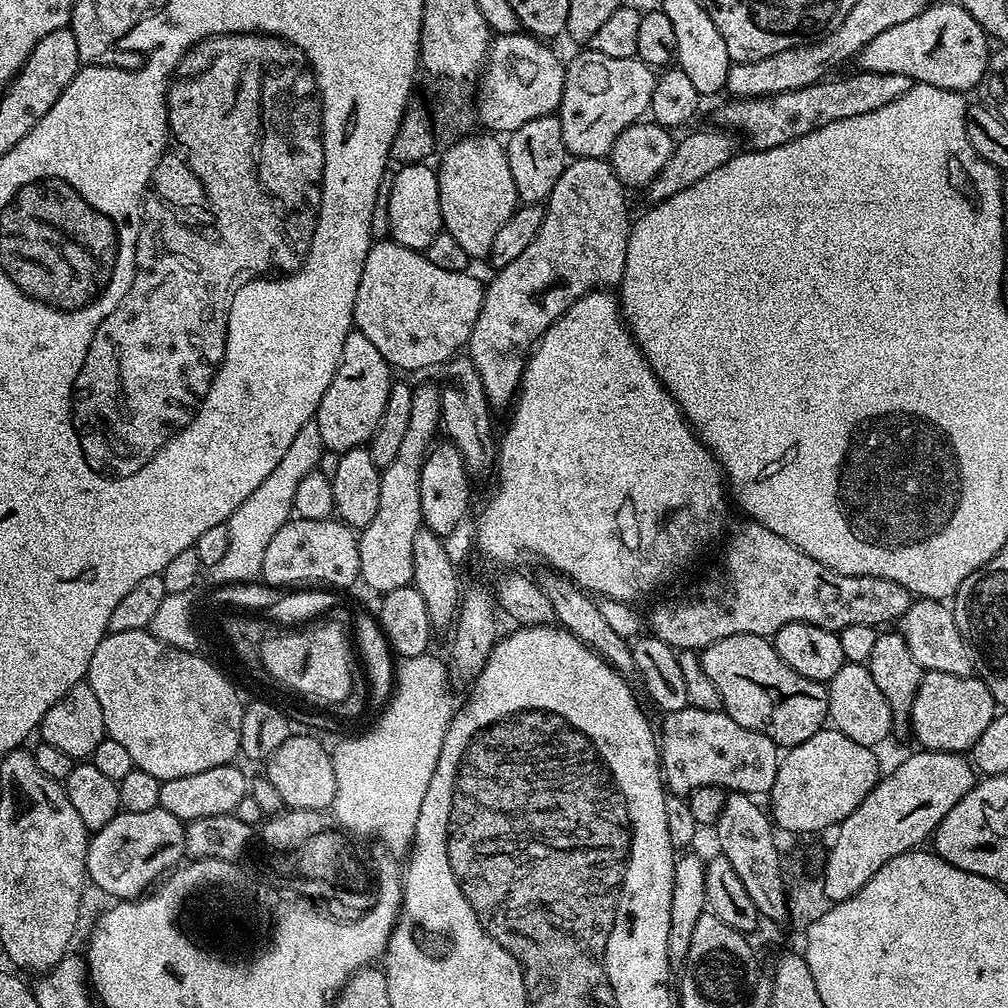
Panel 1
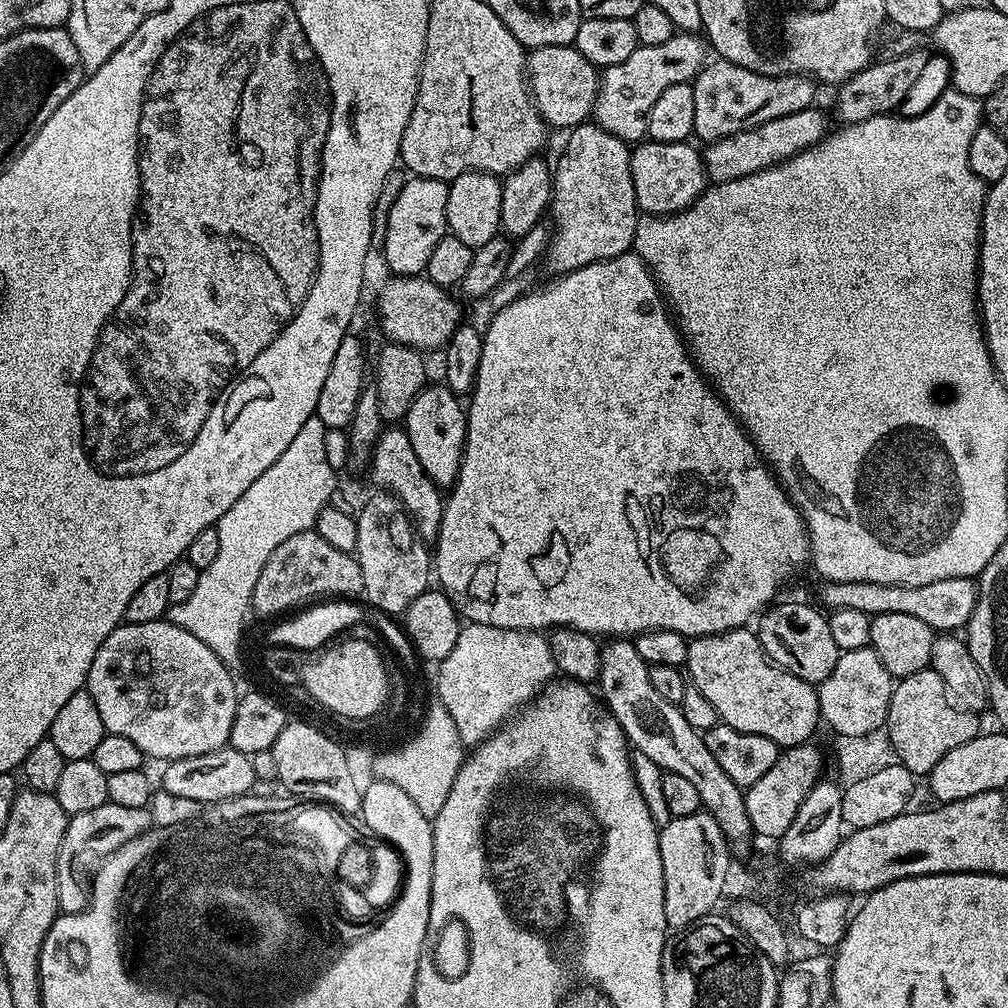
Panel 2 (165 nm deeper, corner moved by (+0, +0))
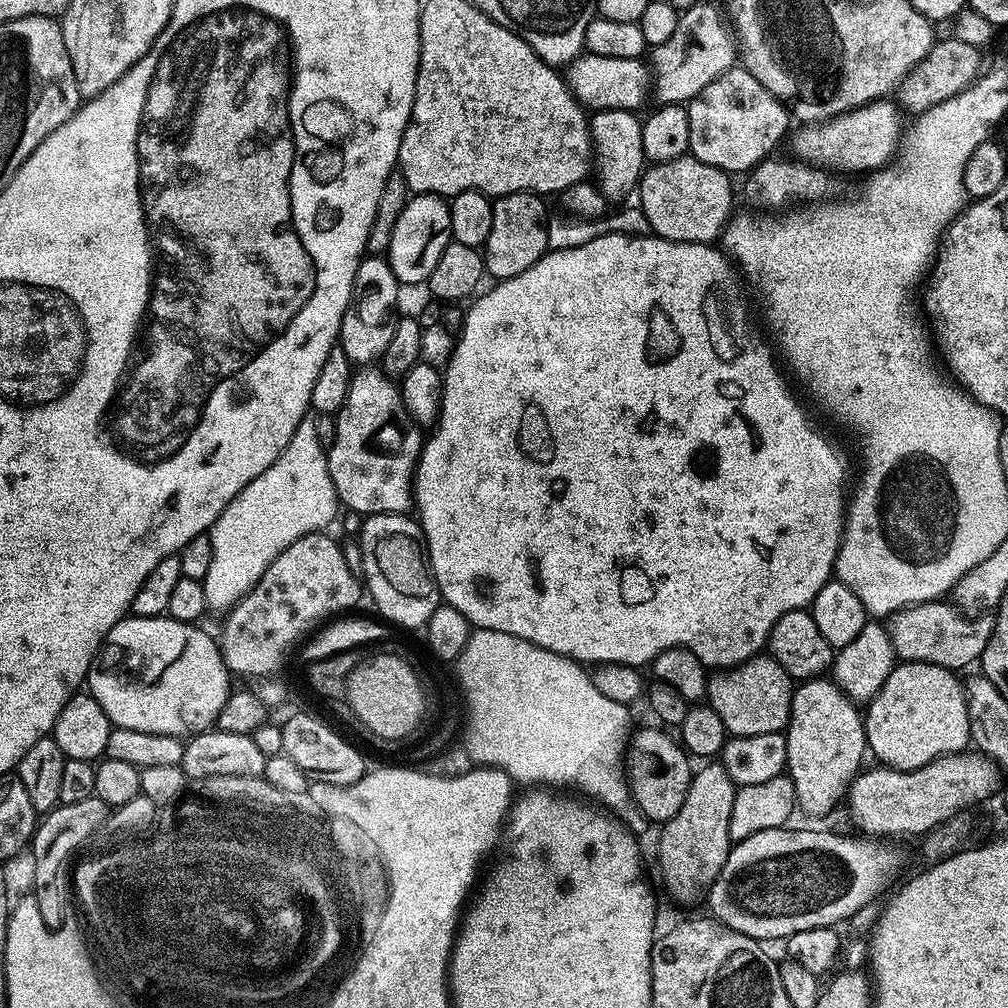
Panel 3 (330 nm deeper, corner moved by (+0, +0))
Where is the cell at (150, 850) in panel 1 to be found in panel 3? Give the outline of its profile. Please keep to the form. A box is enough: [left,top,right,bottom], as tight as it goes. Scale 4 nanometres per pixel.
[30,794,110,929]

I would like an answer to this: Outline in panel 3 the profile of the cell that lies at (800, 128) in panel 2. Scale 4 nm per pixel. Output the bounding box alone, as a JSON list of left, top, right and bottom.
[790,98,902,174]

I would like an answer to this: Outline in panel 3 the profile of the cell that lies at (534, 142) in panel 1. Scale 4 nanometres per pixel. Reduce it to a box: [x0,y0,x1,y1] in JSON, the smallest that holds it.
[483,192,549,281]

